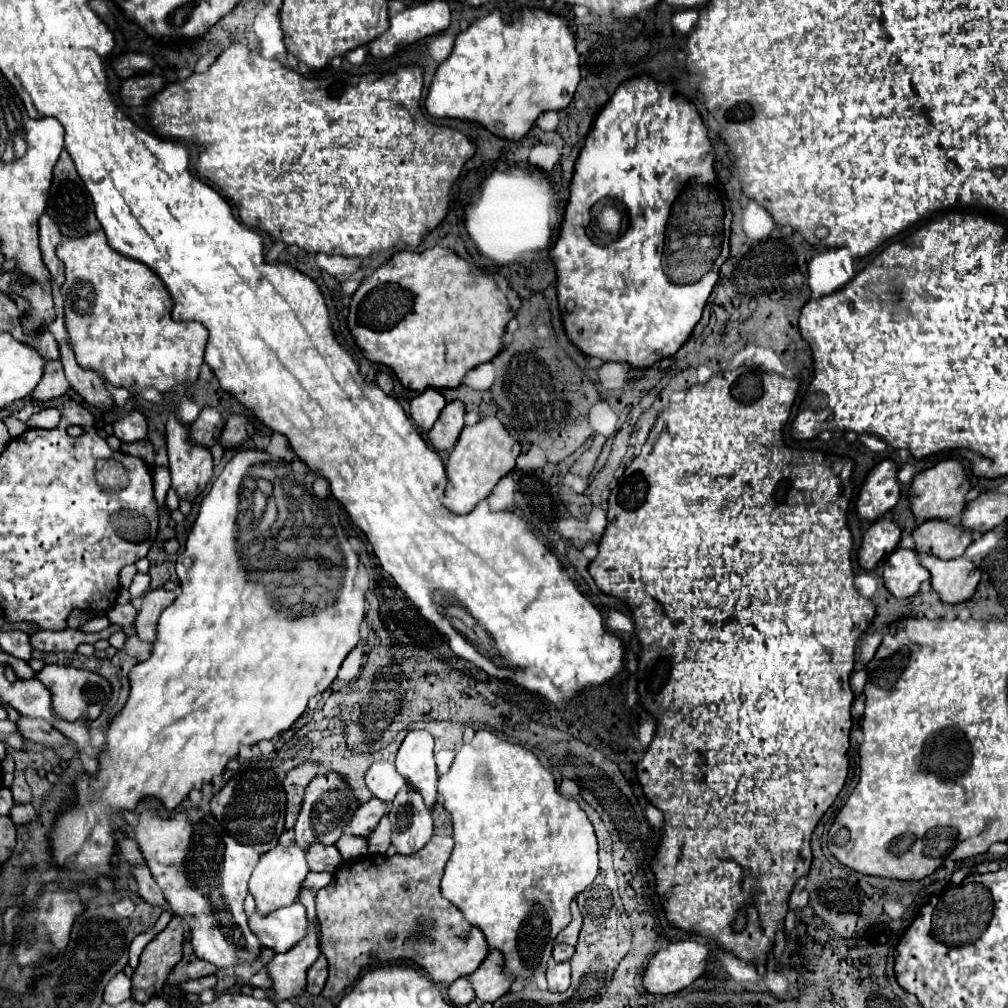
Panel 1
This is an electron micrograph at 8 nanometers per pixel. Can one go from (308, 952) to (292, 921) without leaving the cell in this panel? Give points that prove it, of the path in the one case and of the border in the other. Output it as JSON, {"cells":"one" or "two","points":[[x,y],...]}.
{"cells":"two","points":[[276,953],[288,952],[290,951],[290,949],[293,949],[302,939],[304,939],[304,937],[307,935],[309,922]]}

